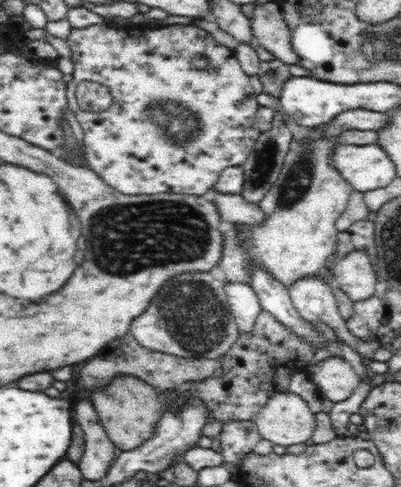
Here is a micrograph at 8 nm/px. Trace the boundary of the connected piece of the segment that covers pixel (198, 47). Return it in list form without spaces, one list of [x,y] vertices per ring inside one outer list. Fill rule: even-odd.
[[[105,22],[101,24],[91,24],[87,28],[75,29],[71,28],[66,36],[67,46],[71,49],[71,62],[74,64],[73,73],[71,74],[72,85],[68,88],[66,95],[69,99],[69,108],[76,111],[77,121],[83,129],[83,146],[82,152],[89,168],[95,171],[101,179],[105,180],[109,186],[115,190],[122,192],[123,195],[156,195],[159,193],[175,193],[182,195],[201,196],[215,188],[216,182],[220,178],[220,174],[231,166],[242,165],[254,147],[257,138],[257,126],[255,126],[255,116],[257,109],[260,107],[257,103],[257,95],[249,83],[249,75],[241,68],[241,64],[235,59],[234,52],[225,48],[216,42],[215,38],[205,30],[201,30],[195,25],[175,24],[173,26],[150,27],[147,24],[127,26],[126,28],[110,28]],[[193,54],[203,54],[207,56],[211,62],[215,62],[215,70],[213,72],[203,72],[203,70],[195,70],[191,64],[191,56]],[[82,80],[89,80],[107,86],[113,97],[113,104],[103,112],[85,112],[79,110],[78,103],[75,98],[76,85]]]

